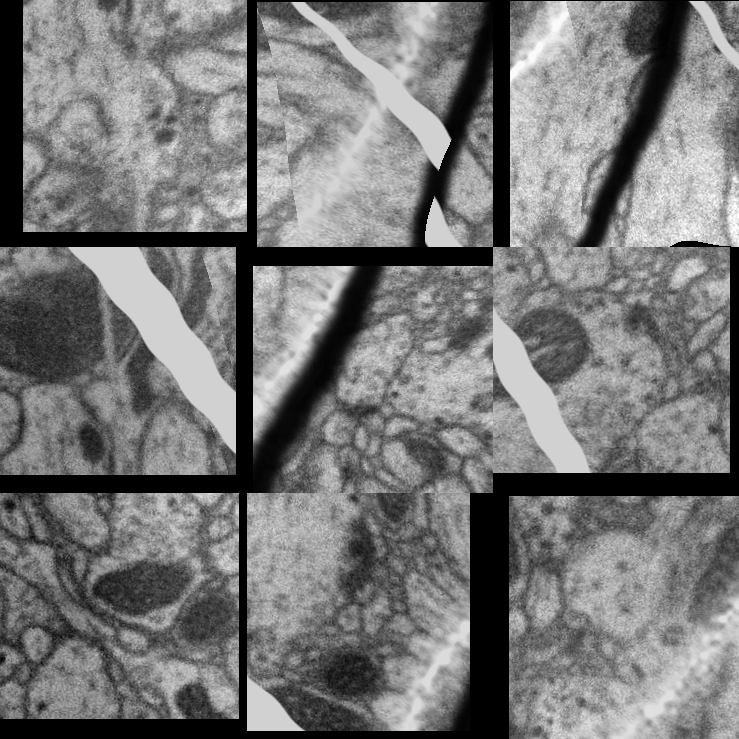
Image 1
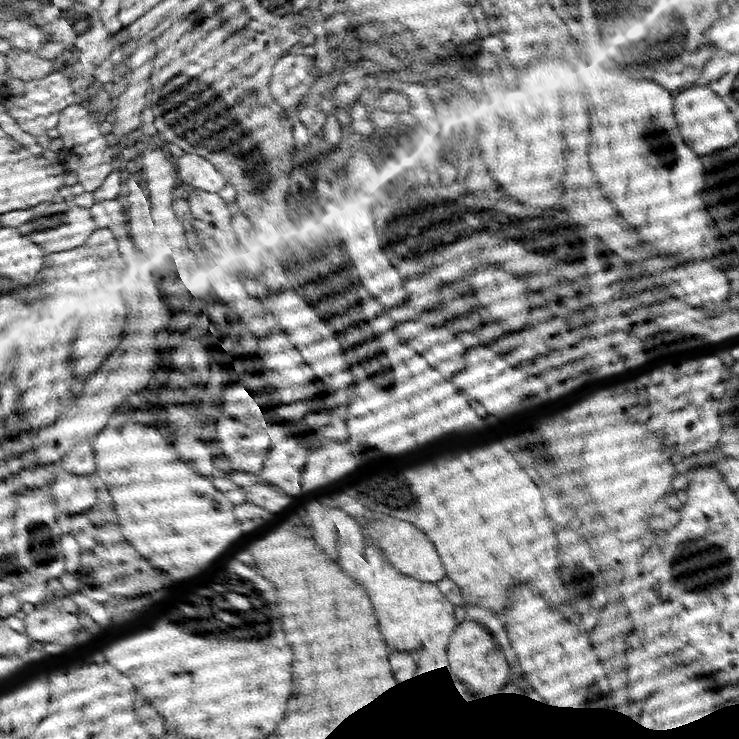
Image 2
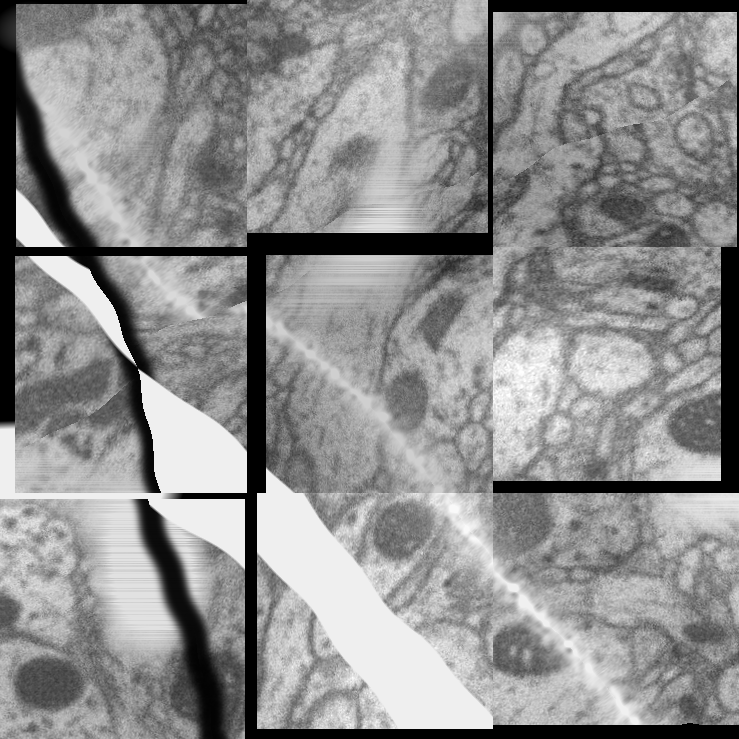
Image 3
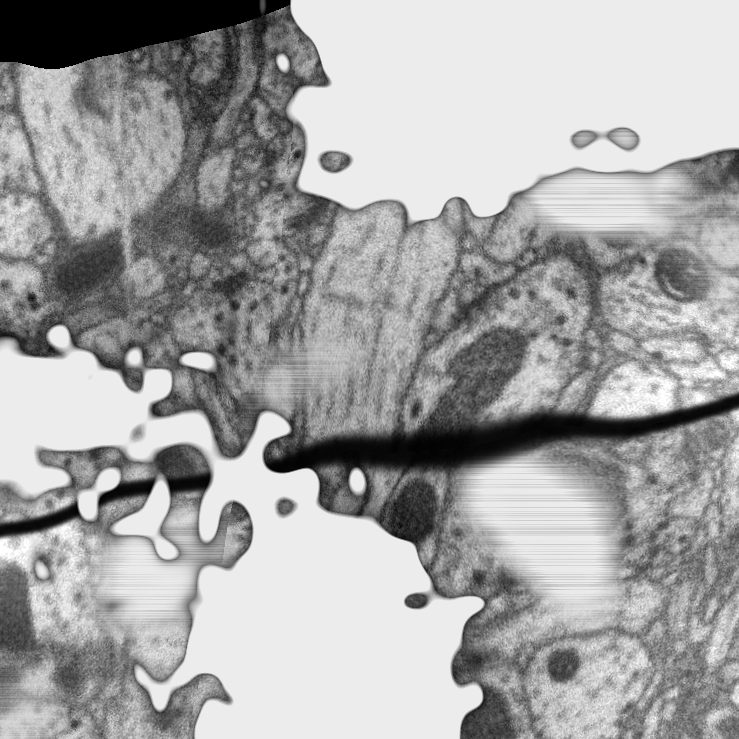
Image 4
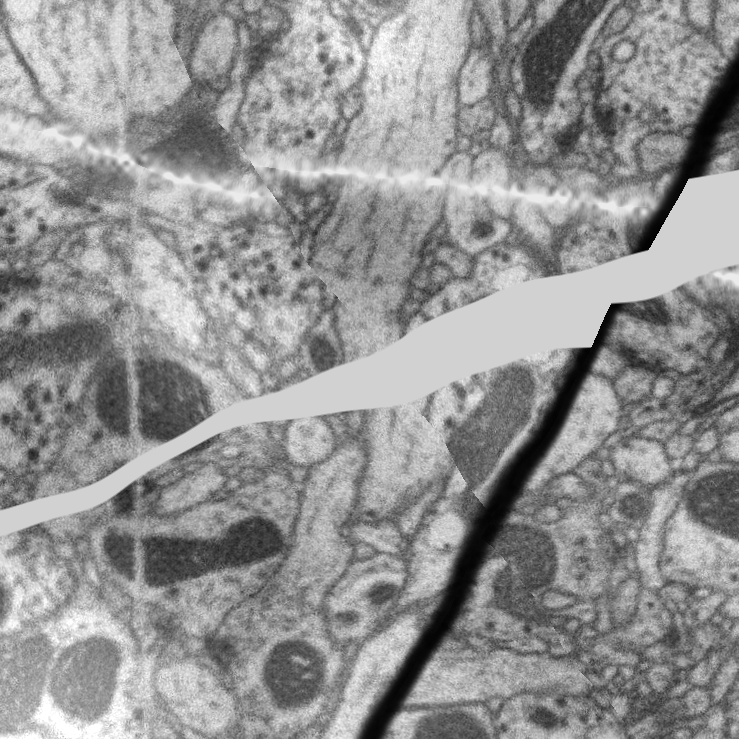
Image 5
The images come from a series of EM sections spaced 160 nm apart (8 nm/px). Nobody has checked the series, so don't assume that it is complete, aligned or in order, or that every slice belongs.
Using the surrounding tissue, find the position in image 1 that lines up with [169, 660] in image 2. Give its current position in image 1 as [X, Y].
[597, 405]

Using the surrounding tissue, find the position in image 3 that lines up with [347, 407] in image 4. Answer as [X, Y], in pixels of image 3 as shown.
[337, 331]

